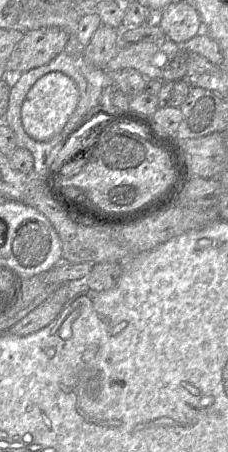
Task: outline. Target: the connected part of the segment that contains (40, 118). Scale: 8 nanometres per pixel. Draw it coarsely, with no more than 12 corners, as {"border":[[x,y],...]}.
{"border":[[40,77],[21,106],[27,135],[60,133],[79,102],[72,78]]}

